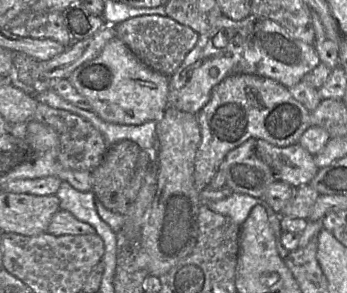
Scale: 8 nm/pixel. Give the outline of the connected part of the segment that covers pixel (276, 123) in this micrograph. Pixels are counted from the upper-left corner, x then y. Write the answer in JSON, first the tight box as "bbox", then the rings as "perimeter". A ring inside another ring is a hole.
{"bbox":[193,74,310,191],"perimeter":[[[235,74],[214,87],[208,103],[198,112],[201,141],[196,153],[193,183],[199,191],[213,179],[226,154],[250,138],[261,139],[278,147],[299,142],[310,126],[309,112],[279,82],[252,74]]]}

